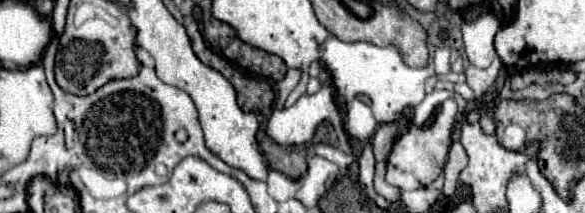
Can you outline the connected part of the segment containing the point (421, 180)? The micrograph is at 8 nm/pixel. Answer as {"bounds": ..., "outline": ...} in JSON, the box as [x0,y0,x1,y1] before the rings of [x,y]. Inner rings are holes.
{"bounds":[386,99,456,189],"outline":[[[446,99],[438,111],[438,117],[434,119],[434,123],[430,123],[428,127],[416,127],[410,125],[410,129],[406,133],[402,133],[396,143],[394,149],[388,157],[388,173],[386,173],[386,181],[398,189],[420,189],[432,181],[436,181],[436,177],[442,173],[442,167],[446,163],[450,145],[452,145],[452,127],[456,123],[456,101],[454,99]]]}

